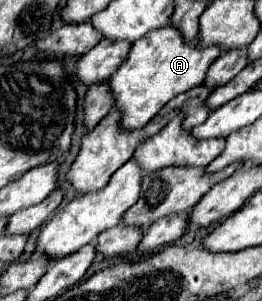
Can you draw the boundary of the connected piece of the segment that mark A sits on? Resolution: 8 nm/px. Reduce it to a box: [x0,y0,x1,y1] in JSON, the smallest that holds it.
[110,25,222,129]

